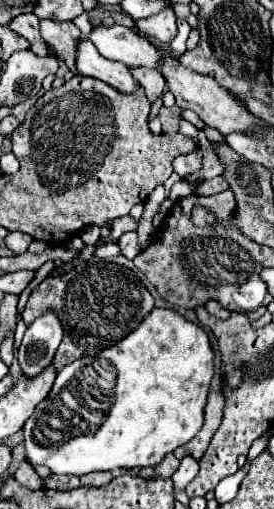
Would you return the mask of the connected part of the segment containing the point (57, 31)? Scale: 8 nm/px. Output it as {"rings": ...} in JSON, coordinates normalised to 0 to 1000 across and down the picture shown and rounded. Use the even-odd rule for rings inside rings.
{"rings":[[[150,37],[150,69],[157,77],[193,92],[208,112],[223,112],[252,139],[281,147],[274,136],[274,104],[281,88],[303,77],[303,65],[274,53],[259,41],[186,41],[186,37]]]}

